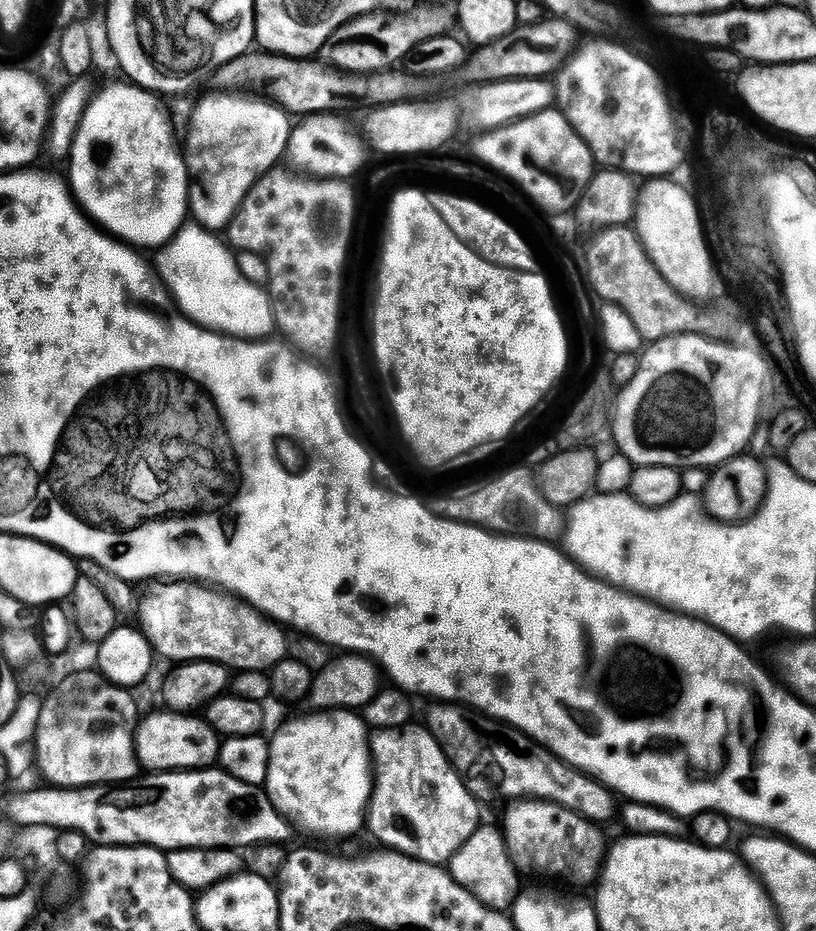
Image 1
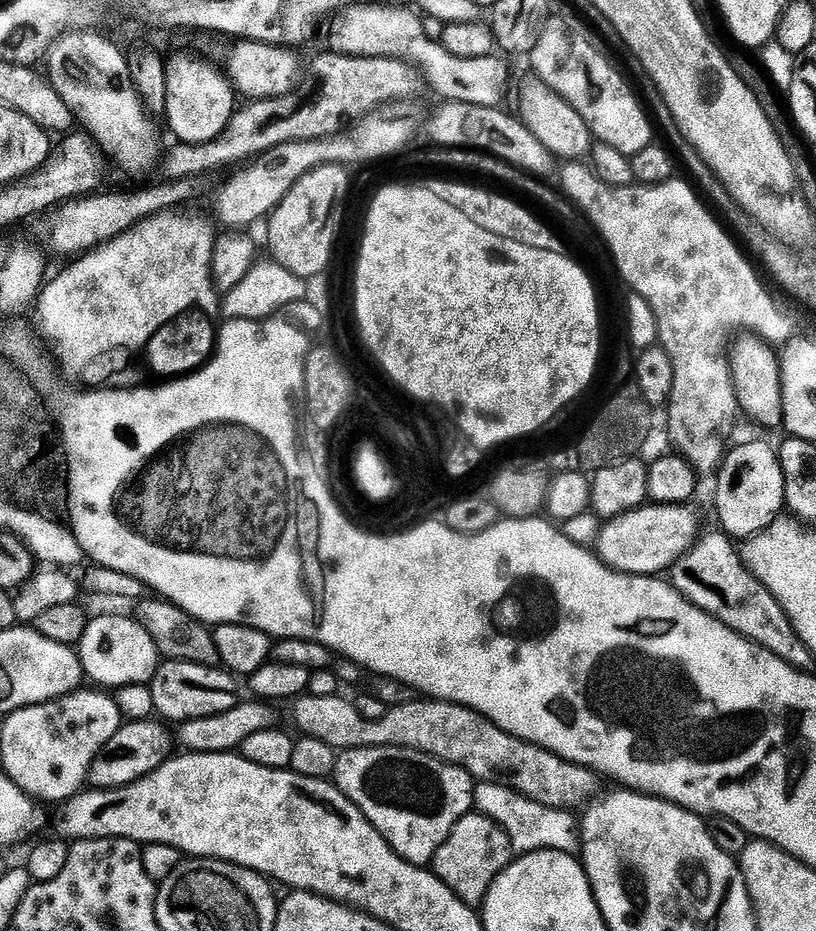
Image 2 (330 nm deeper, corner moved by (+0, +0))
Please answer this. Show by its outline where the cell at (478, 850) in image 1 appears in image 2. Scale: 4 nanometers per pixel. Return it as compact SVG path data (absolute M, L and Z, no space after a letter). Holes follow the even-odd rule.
M473 810L456 823L446 842L438 846L438 850L432 855L431 871L442 882L446 882L446 886L450 886L450 890L454 890L454 894L458 894L462 902L473 906L483 905L484 895L508 867L504 860L504 844L507 840L503 829L491 817Z

